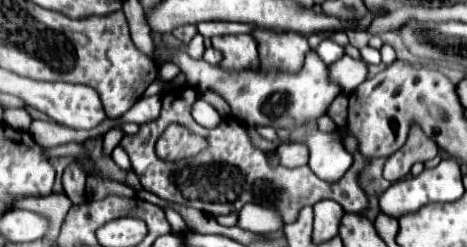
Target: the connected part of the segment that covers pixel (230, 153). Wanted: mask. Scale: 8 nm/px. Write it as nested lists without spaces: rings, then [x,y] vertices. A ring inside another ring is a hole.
[[[182,87],[182,89],[170,89],[168,93],[162,95],[162,113],[158,119],[140,125],[140,131],[136,135],[124,135],[122,143],[126,143],[126,151],[130,155],[130,163],[134,173],[138,175],[142,187],[154,195],[158,195],[164,201],[186,205],[200,209],[210,215],[228,215],[228,213],[238,213],[242,205],[246,203],[262,203],[262,205],[272,205],[282,213],[282,219],[286,223],[292,223],[298,217],[298,211],[306,205],[314,205],[322,199],[334,199],[338,201],[344,211],[348,213],[360,213],[362,209],[368,207],[368,199],[364,191],[358,187],[358,171],[366,165],[366,157],[358,153],[358,143],[354,137],[346,137],[346,149],[354,155],[354,163],[348,169],[348,173],[342,177],[342,181],[330,185],[318,177],[308,167],[298,167],[298,169],[286,169],[286,167],[270,167],[268,165],[268,153],[256,149],[246,133],[246,127],[234,119],[224,119],[218,127],[214,129],[204,129],[200,127],[192,115],[192,103],[196,101],[198,93],[194,87]],[[180,123],[194,133],[202,135],[208,139],[208,149],[194,157],[192,161],[178,161],[178,163],[168,163],[156,157],[154,145],[160,133],[172,125]]]

